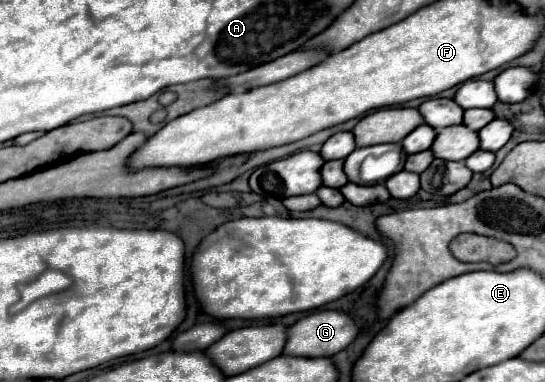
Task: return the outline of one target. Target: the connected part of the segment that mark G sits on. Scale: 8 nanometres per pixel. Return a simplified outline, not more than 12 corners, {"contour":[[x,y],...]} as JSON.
{"contour":[[315,311],[289,327],[283,353],[331,357],[357,337],[345,311]]}

